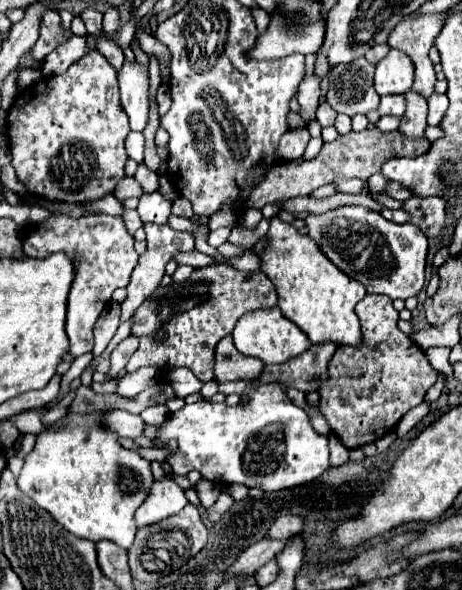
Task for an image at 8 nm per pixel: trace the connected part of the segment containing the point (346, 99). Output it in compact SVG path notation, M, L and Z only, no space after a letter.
M365 58L351 64L339 64L331 74L327 102L347 116L377 110L381 98L373 86L373 72L375 66Z

